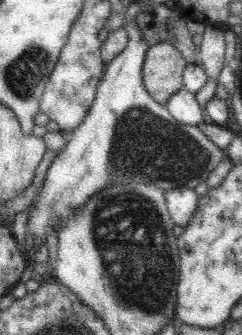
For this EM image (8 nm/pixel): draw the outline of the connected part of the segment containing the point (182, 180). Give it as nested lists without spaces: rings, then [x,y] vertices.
[[[126,20],[124,27],[128,34],[127,46],[106,65],[106,72],[99,81],[96,97],[81,124],[71,132],[65,148],[53,159],[48,168],[43,187],[37,193],[34,208],[27,220],[27,231],[31,233],[31,246],[40,240],[46,240],[47,235],[59,233],[70,216],[86,203],[95,193],[106,186],[118,184],[148,184],[161,190],[174,188],[194,189],[200,182],[206,181],[209,174],[219,166],[226,149],[219,148],[209,140],[198,126],[179,122],[168,110],[166,105],[157,102],[145,90],[142,70],[145,55],[149,47],[142,30],[137,28],[137,22]]]

